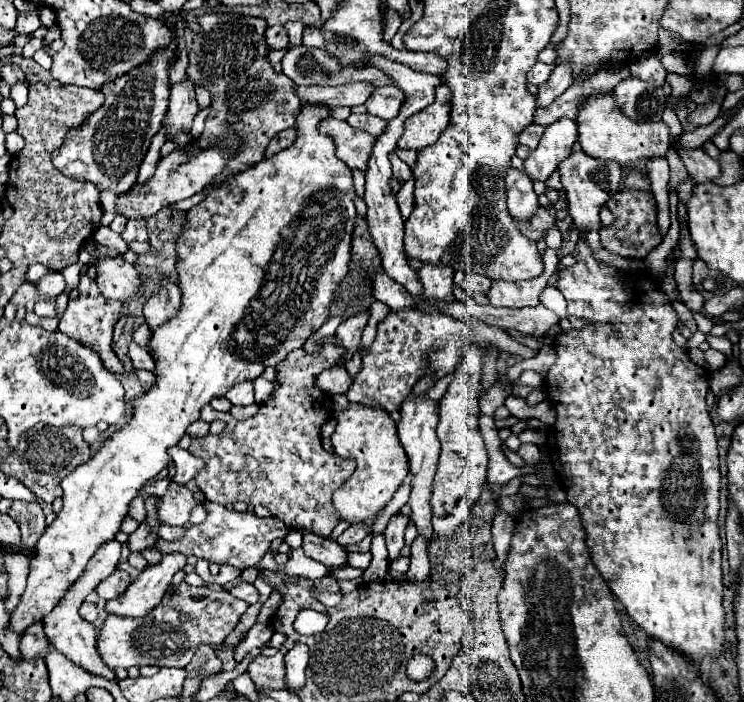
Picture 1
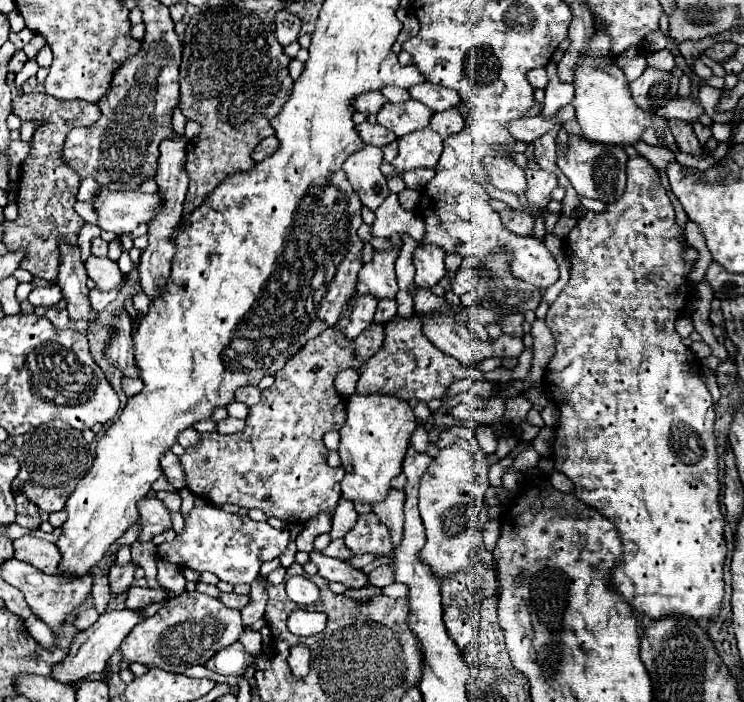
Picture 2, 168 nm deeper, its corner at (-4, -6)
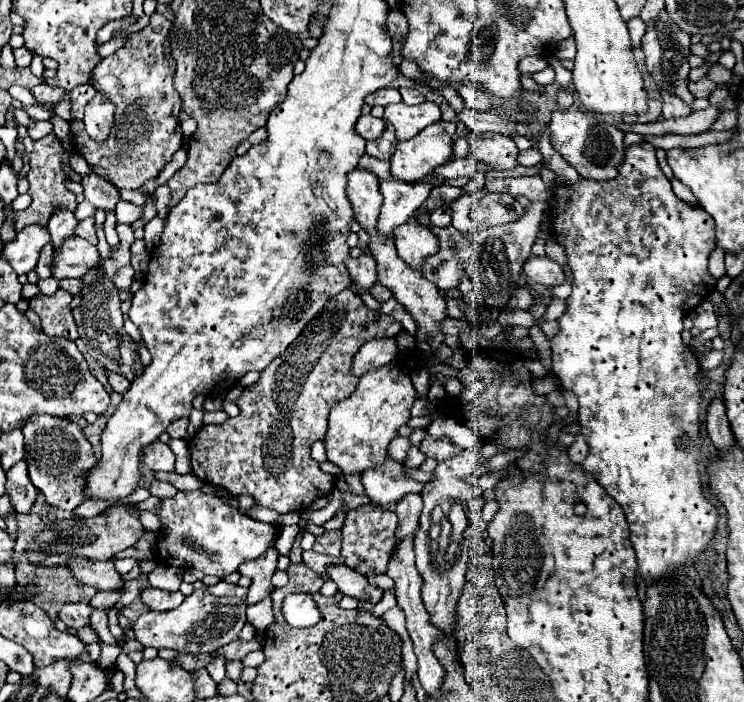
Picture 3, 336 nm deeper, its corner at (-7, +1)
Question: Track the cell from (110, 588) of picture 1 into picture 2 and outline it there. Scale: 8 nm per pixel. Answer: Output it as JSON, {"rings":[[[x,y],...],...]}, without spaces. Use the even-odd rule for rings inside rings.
{"rings":[[[131,586],[129,592],[125,594],[125,606],[131,608],[131,610],[139,610],[139,608],[145,608],[153,602],[161,602],[165,600],[167,594],[165,592],[159,592],[159,590],[151,590],[151,588],[139,588],[139,586]]]}

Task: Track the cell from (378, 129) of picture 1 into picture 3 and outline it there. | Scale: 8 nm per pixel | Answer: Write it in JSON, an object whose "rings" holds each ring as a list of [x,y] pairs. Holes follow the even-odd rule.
{"rings":[[[362,115],[358,119],[358,123],[356,123],[356,133],[360,137],[364,137],[366,141],[378,139],[382,135],[382,131],[384,131],[384,121],[382,119],[376,119],[372,115]]]}

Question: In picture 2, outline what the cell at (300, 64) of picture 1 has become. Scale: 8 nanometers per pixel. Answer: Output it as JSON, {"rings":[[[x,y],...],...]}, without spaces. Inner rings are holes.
{"rings":[[[385,86],[381,90],[381,94],[389,100],[389,102],[405,102],[409,100],[409,92],[403,90],[403,88],[397,88],[397,86]]]}

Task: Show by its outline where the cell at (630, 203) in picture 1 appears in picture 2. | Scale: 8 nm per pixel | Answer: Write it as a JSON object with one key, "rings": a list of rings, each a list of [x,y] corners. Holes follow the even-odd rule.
{"rings":[[[631,156],[627,162],[627,188],[621,200],[615,204],[607,204],[605,212],[595,214],[587,212],[585,218],[577,220],[577,226],[567,236],[567,256],[571,260],[571,278],[567,286],[561,290],[559,298],[549,306],[547,312],[547,326],[557,338],[557,350],[551,362],[547,364],[547,374],[543,380],[543,386],[549,388],[553,402],[559,404],[559,426],[555,428],[555,442],[553,442],[553,460],[555,470],[565,474],[575,484],[575,496],[591,506],[597,508],[609,522],[615,524],[621,544],[623,544],[623,556],[617,562],[617,566],[611,572],[611,586],[627,600],[627,604],[649,616],[651,620],[661,620],[665,616],[687,616],[693,618],[697,624],[707,628],[721,610],[723,600],[723,562],[727,554],[725,538],[723,538],[723,516],[719,510],[719,468],[717,468],[717,444],[713,434],[715,424],[715,408],[711,394],[701,380],[701,364],[697,356],[681,342],[681,336],[675,332],[675,320],[683,312],[687,300],[689,300],[689,288],[687,288],[687,276],[691,272],[689,266],[681,262],[681,248],[683,238],[681,230],[675,224],[675,210],[671,206],[671,200],[667,196],[667,190],[661,184],[659,172],[643,158],[643,156]]]}

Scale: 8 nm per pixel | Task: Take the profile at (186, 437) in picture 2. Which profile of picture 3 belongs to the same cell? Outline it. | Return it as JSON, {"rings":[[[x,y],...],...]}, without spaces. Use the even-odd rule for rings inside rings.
{"rings":[[[180,417],[176,419],[172,425],[168,425],[166,433],[172,437],[172,439],[182,439],[186,435],[186,427],[188,427],[188,419],[186,417]]]}

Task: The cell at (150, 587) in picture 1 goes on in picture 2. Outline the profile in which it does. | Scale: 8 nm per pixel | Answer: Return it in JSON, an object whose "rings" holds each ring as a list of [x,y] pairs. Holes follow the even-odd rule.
{"rings":[[[107,610],[107,612],[103,612],[91,628],[77,634],[77,638],[71,644],[69,656],[61,664],[55,666],[53,678],[63,684],[73,684],[75,680],[79,680],[91,672],[103,672],[109,656],[119,650],[119,644],[123,642],[123,638],[143,620],[145,620],[143,610]]]}

